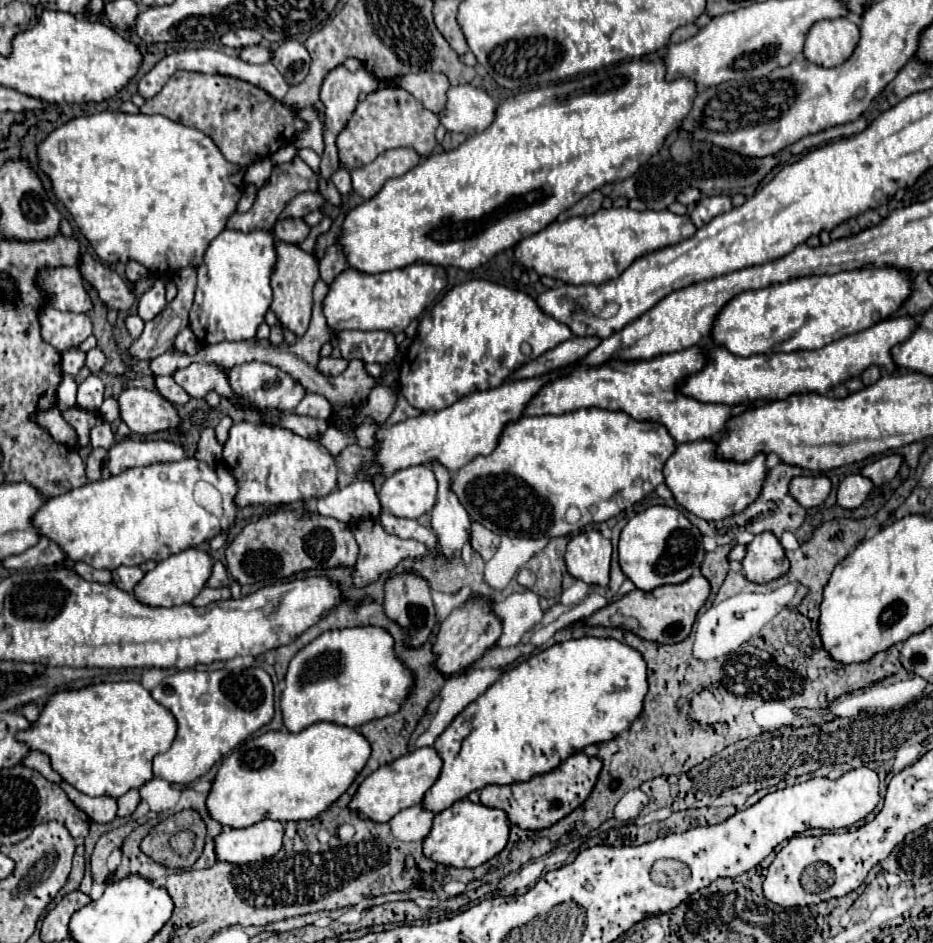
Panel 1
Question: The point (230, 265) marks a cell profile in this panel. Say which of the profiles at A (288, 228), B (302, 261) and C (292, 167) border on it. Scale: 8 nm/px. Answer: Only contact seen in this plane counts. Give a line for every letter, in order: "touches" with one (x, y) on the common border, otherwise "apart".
A: touches (274, 235)
B: touches (271, 275)
C: touches (250, 230)

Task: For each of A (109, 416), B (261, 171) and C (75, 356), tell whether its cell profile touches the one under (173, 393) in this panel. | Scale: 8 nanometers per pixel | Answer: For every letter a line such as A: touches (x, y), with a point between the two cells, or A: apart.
A: apart
B: apart
C: apart

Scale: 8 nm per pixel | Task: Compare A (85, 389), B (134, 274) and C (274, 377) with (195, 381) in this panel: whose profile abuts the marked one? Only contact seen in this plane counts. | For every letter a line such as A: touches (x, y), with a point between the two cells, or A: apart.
A: apart
B: apart
C: touches (229, 382)

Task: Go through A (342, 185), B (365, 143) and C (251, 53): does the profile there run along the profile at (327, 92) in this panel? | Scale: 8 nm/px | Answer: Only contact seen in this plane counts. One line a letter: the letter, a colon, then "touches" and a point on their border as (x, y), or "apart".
A: touches (334, 171)
B: touches (342, 131)
C: apart

